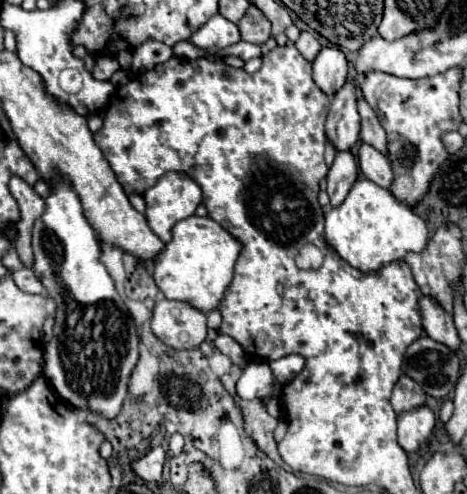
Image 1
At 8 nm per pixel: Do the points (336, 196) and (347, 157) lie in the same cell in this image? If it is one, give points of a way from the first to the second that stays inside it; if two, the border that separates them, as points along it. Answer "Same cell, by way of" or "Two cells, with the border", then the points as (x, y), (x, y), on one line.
Same cell, by way of (341, 194)

